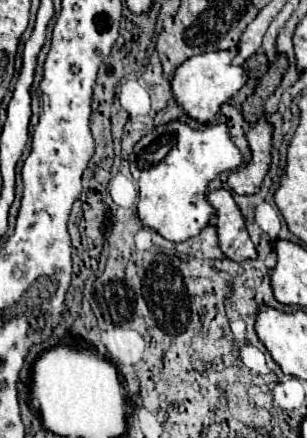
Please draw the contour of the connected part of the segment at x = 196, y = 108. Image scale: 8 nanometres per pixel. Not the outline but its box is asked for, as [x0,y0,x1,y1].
[172,50,248,124]

